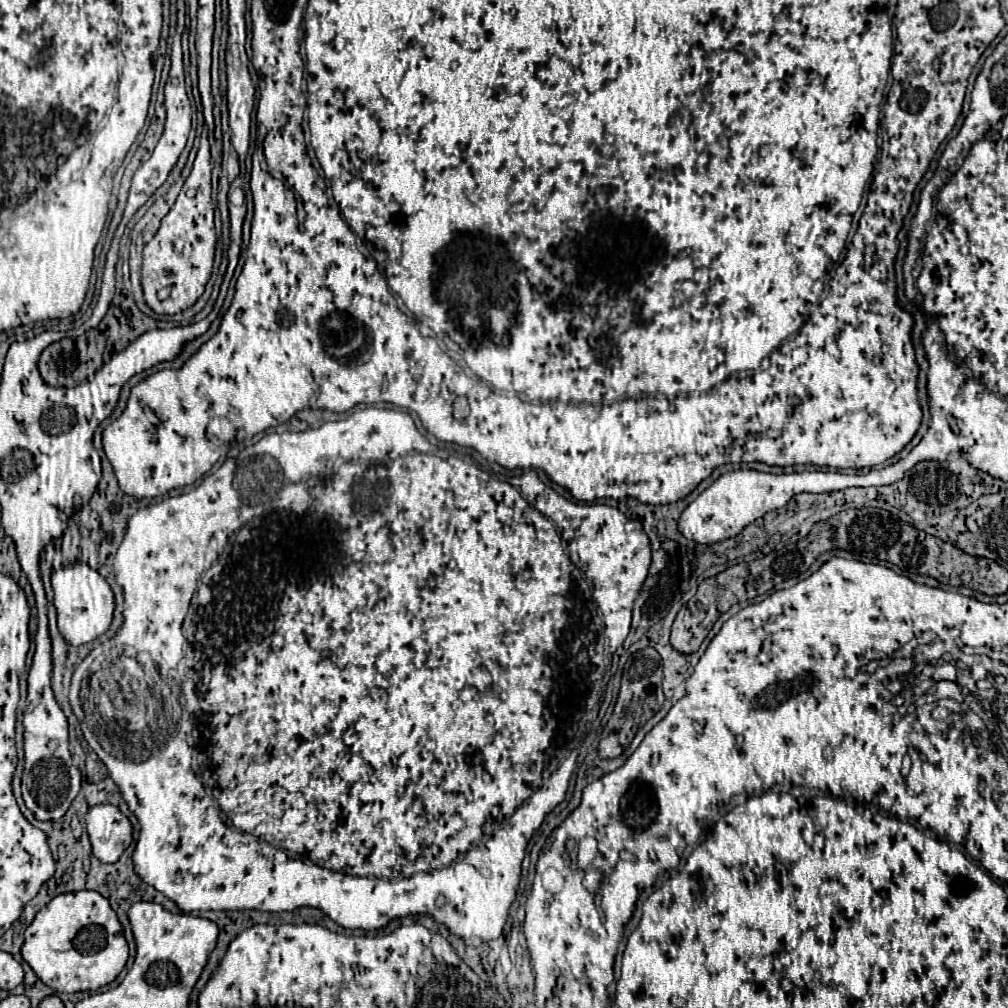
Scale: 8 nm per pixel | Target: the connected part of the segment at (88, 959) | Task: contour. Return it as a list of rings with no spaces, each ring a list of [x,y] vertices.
[[[72,891],[56,895],[36,913],[24,933],[22,957],[44,985],[60,993],[96,991],[124,969],[128,945],[116,913],[100,893]]]

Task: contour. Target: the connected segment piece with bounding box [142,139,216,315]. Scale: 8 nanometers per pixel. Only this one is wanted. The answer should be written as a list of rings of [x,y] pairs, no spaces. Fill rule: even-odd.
[[[204,139],[200,143],[190,177],[186,179],[174,207],[162,219],[162,225],[154,235],[154,239],[144,247],[142,253],[144,299],[148,307],[158,315],[174,315],[192,307],[204,293],[204,285],[210,279],[216,249],[211,173],[210,145]]]

